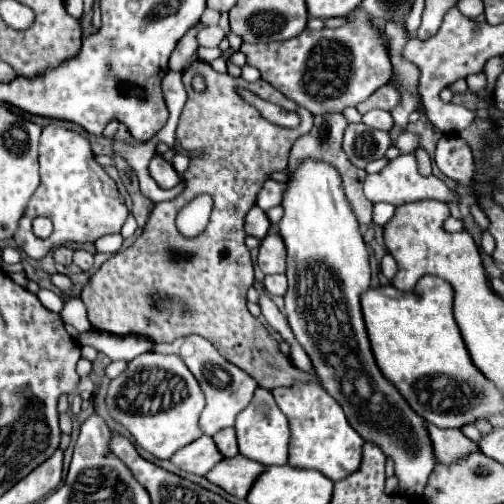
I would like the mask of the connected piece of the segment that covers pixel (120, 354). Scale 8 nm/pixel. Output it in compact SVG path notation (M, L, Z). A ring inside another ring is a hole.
M88 331L88 333L80 333L78 335L78 343L80 345L90 345L96 351L106 353L112 361L114 359L126 359L132 361L134 357L152 351L154 343L150 339L140 335L126 335L126 337L118 337L118 335L110 335L110 333L102 333L102 331Z

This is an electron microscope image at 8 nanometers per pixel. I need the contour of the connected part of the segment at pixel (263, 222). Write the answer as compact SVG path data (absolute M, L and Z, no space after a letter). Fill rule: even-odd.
M254 205L246 215L246 233L252 237L258 237L258 239L264 239L268 235L270 227L272 225L270 225L268 215L258 205Z

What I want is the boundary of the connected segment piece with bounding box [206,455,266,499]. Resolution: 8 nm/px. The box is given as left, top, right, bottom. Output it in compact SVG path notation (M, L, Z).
M236 455L232 459L224 459L220 461L220 465L216 465L216 469L212 469L206 479L216 483L218 487L222 487L226 493L238 497L238 499L246 499L250 487L254 485L254 481L264 473L264 465Z

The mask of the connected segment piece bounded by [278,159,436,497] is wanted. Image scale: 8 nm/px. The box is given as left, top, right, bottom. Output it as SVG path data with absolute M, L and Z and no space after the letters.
M304 161L286 183L286 195L282 201L284 217L280 219L280 235L288 249L288 291L284 295L286 301L286 317L290 321L296 339L308 353L314 375L320 379L322 389L332 395L338 405L344 409L344 415L352 429L364 439L378 445L388 459L394 461L394 475L398 479L398 493L406 497L422 495L428 483L428 477L434 471L436 457L432 449L432 441L426 429L426 419L422 419L408 401L400 395L400 391L382 375L376 365L376 359L370 349L362 309L360 295L370 287L370 265L368 265L368 249L360 235L360 225L344 197L340 175L332 165L324 165L324 161Z

